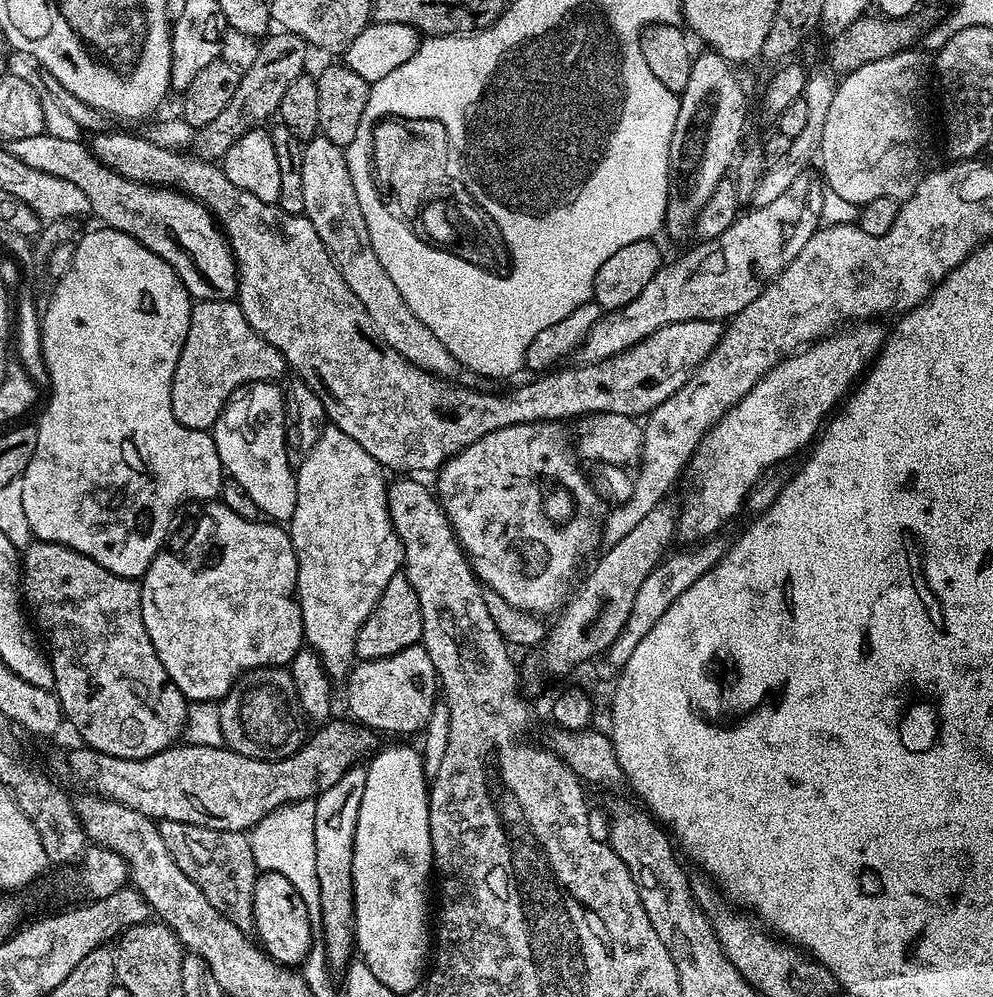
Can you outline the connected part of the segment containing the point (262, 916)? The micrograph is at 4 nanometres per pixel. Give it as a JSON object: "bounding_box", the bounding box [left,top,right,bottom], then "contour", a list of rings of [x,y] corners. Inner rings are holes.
{"bounding_box":[254,872,314,966],"contour":[[[260,872],[257,875],[254,886],[254,922],[258,943],[272,959],[289,966],[300,966],[305,963],[309,955],[307,952],[312,948],[314,921],[306,910],[306,902],[302,902],[294,886],[290,886],[290,881],[282,878],[282,874]]]}

